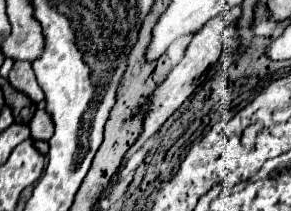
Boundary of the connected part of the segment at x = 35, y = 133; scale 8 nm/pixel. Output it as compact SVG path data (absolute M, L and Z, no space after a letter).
M38 110L28 126L30 126L30 138L36 142L38 140L48 142L54 134L54 124L52 124L52 118L46 114L46 110Z

